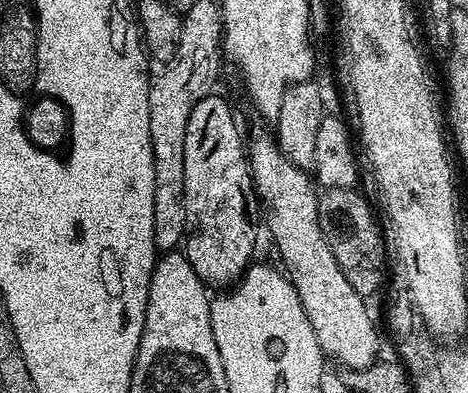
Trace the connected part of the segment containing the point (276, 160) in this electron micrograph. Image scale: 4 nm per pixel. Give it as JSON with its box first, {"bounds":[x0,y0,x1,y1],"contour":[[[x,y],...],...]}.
{"bounds":[247,135,381,369],"contour":[[[272,135],[250,139],[247,155],[249,169],[253,171],[253,187],[263,203],[264,223],[265,220],[269,223],[269,232],[281,255],[280,267],[293,283],[295,294],[299,294],[307,322],[311,322],[311,330],[315,330],[322,353],[330,361],[345,364],[346,369],[370,368],[378,363],[381,340],[377,337],[373,316],[365,305],[368,304],[366,297],[359,295],[351,282],[343,278],[339,262],[335,262],[335,254],[331,254],[327,238],[323,238],[323,230],[319,230],[319,188],[314,177],[290,162]]]}

